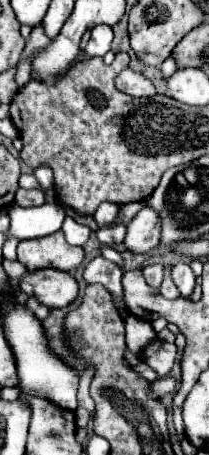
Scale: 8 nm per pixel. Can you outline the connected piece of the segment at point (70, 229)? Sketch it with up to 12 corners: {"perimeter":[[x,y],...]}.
{"perimeter":[[70,216],[62,230],[70,244],[82,246],[90,236],[88,226]]}

